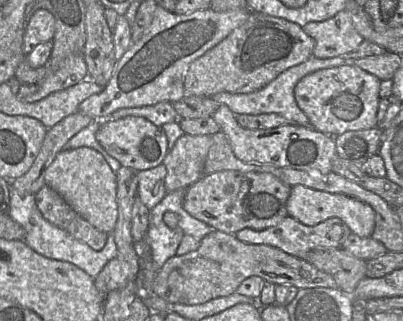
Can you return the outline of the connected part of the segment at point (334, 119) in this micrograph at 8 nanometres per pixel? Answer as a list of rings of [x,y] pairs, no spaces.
[[[347,62],[338,67],[320,69],[304,76],[294,88],[294,97],[312,128],[336,137],[347,131],[376,127],[380,83],[381,80],[376,76]]]

